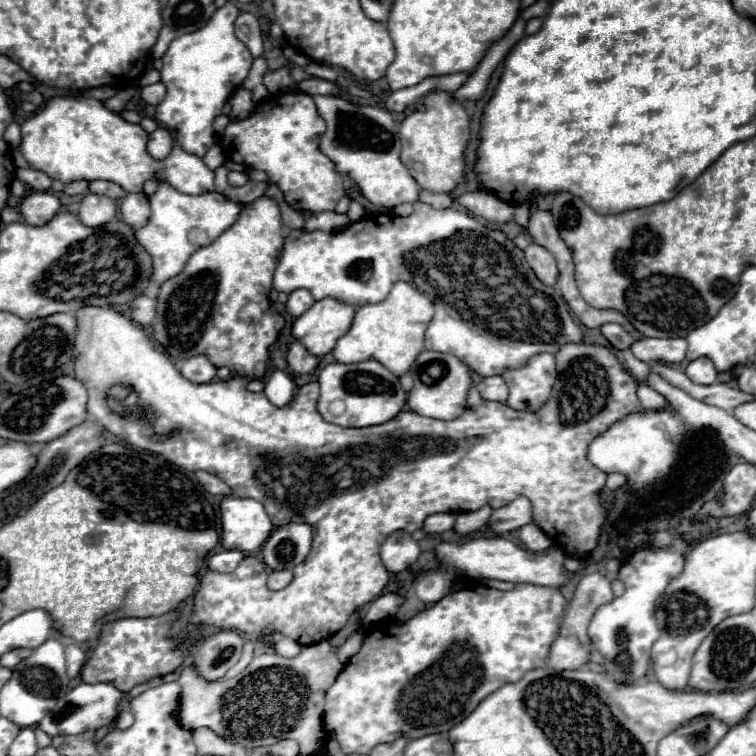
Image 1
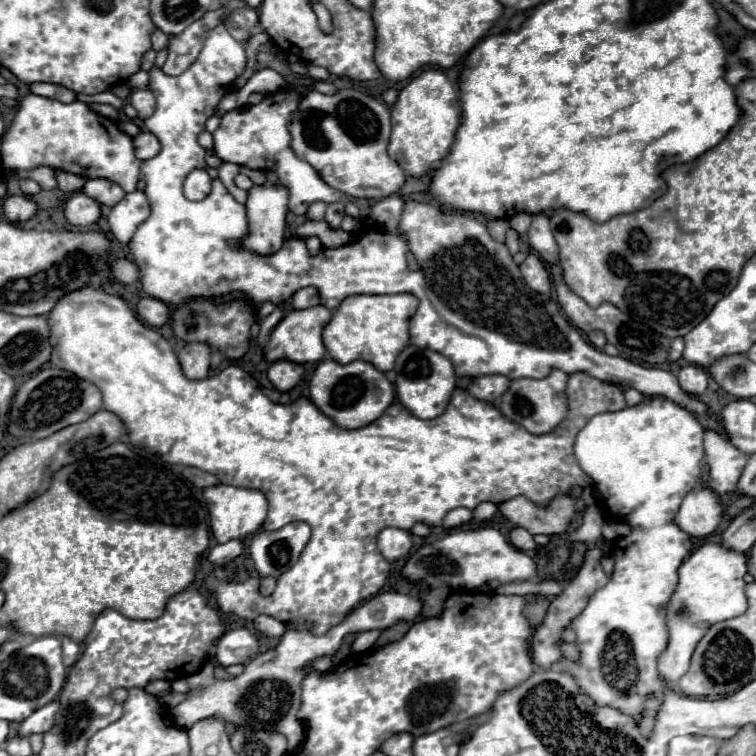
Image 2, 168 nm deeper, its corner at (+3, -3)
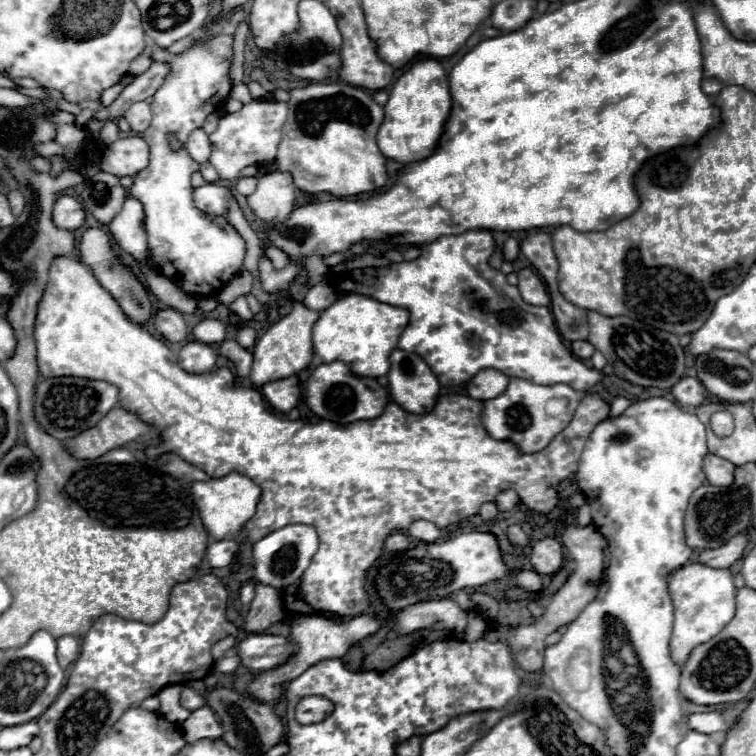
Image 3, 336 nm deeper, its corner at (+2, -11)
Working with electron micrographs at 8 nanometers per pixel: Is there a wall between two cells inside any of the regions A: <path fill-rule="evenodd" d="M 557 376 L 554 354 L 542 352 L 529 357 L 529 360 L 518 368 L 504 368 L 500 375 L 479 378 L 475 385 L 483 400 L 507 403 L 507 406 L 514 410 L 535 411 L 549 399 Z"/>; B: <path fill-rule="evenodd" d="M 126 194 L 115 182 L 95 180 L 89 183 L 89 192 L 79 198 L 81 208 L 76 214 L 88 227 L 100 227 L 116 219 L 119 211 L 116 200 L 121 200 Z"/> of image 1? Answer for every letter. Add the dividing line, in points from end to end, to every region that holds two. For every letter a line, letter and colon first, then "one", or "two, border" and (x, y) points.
A: two, border (500, 375), (508, 388), (507, 402)
B: two, border (89, 192), (108, 195), (115, 200)

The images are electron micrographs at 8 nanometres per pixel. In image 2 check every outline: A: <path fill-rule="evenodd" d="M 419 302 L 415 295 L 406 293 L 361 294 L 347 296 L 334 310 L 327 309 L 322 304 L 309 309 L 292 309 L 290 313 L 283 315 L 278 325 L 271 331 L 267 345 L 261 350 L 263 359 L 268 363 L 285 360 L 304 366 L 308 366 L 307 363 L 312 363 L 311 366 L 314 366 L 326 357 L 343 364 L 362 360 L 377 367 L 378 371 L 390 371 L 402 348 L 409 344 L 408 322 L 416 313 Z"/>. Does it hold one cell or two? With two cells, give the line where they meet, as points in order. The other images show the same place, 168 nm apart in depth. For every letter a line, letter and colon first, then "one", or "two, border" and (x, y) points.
A: two, border (331, 310), (330, 318), (321, 330), (321, 338), (326, 356)

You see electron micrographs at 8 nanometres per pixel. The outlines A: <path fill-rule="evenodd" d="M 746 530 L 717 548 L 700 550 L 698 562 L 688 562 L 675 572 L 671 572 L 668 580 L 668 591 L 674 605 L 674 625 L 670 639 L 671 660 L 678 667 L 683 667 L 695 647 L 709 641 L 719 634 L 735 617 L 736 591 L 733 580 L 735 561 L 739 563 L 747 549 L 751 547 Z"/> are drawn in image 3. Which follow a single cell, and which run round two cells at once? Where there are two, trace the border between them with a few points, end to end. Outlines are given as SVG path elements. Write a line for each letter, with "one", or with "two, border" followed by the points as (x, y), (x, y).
A: two, border (698, 562), (704, 562), (713, 567), (732, 568)

